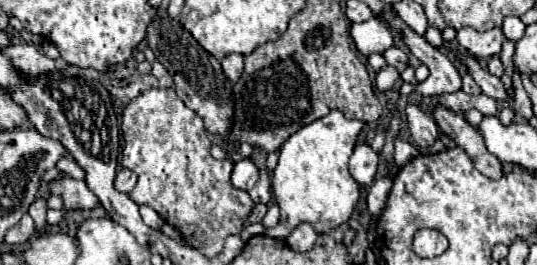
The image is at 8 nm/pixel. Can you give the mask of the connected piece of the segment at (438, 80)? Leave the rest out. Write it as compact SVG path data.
M398 16L390 20L390 28L402 30L404 42L410 48L410 52L422 64L428 66L428 78L418 84L418 92L422 96L433 97L439 94L450 94L450 92L458 92L462 88L462 78L460 78L456 66L448 60L448 56L442 50L430 46L424 36L410 30Z

